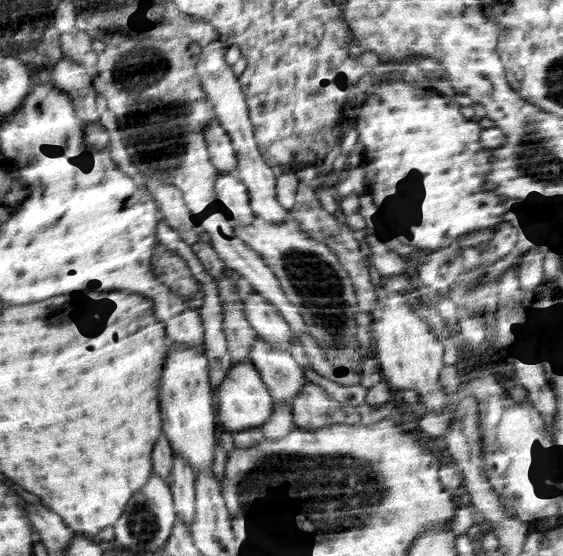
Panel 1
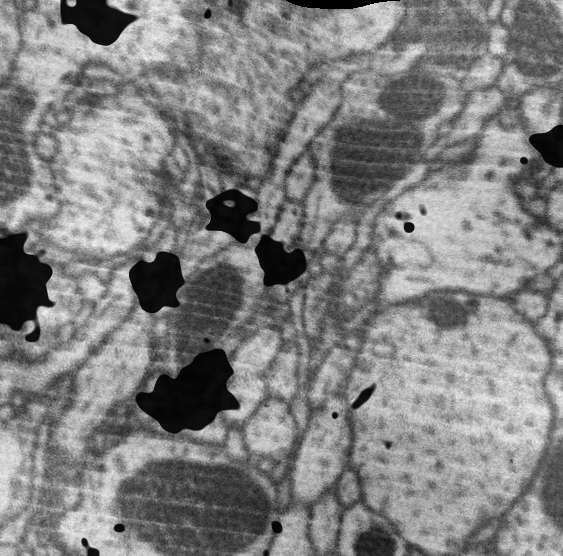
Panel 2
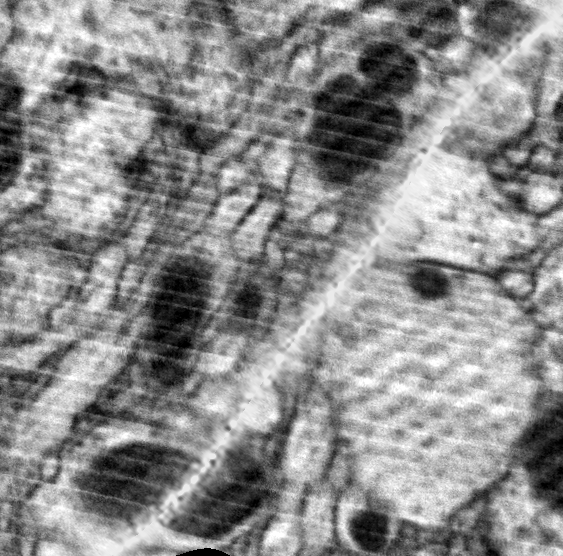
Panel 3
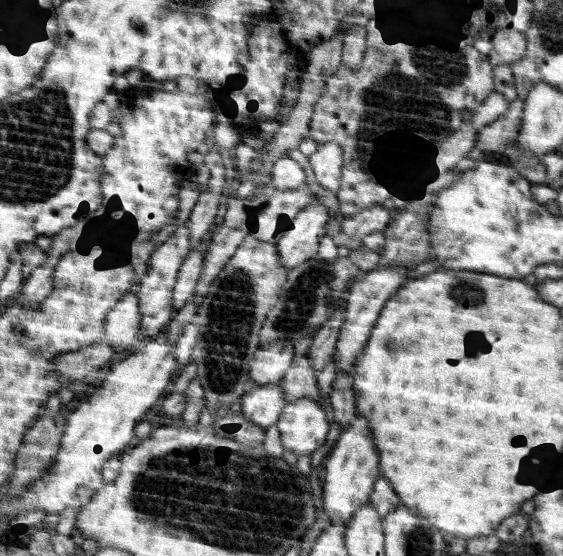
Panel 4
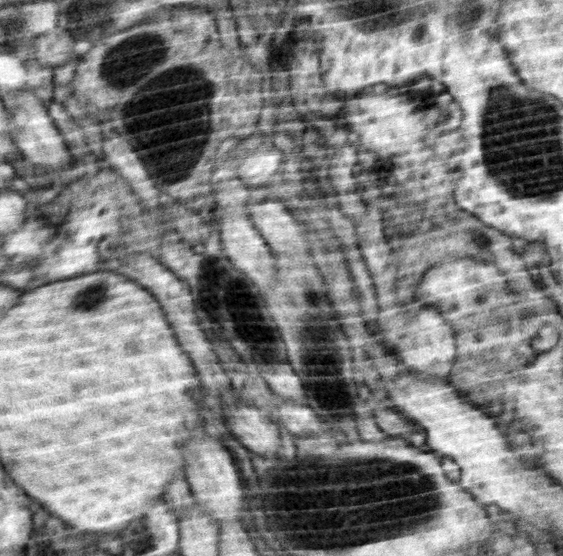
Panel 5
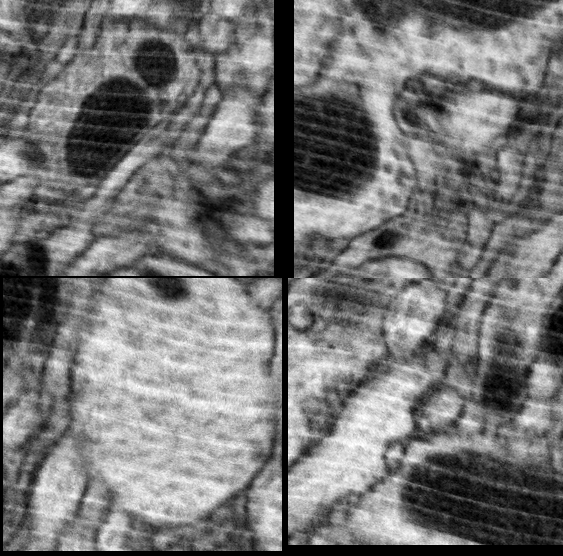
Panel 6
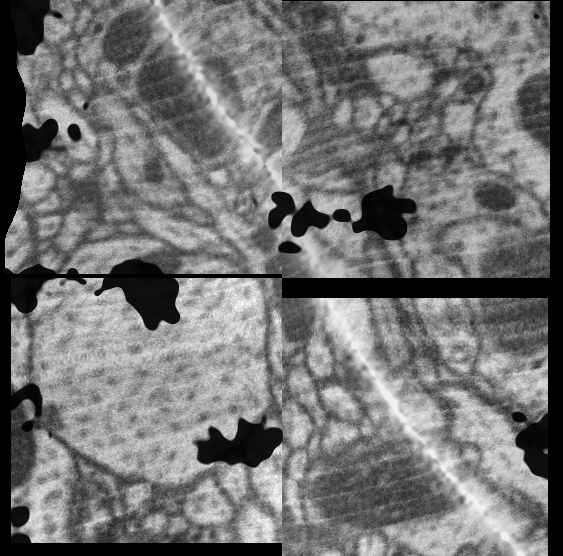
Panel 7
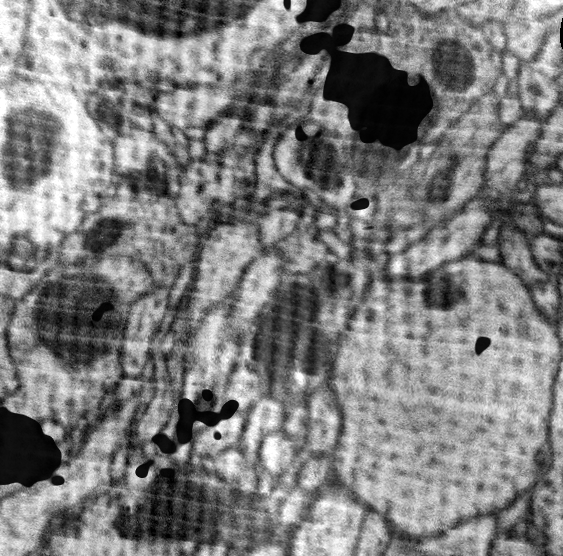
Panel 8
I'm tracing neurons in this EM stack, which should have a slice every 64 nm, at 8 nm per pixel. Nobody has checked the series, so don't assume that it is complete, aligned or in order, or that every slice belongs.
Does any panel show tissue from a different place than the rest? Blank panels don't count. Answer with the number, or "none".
none

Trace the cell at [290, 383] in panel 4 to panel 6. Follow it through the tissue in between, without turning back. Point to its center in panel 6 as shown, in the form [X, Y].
[9, 386]

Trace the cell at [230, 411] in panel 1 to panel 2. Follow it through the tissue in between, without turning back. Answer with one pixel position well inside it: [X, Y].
[272, 433]

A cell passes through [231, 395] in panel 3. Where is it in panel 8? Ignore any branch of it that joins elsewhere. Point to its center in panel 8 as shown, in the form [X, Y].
[225, 431]

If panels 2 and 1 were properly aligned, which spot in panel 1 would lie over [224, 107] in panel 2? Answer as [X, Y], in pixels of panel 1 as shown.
[305, 90]

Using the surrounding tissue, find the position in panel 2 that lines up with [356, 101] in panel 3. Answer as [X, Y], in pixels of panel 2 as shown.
[374, 131]

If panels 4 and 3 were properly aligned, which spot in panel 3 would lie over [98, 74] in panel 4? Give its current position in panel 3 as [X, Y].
[49, 70]

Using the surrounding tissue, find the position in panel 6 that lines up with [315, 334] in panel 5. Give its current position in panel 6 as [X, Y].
[510, 314]

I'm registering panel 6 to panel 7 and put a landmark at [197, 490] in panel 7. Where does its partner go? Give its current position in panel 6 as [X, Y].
[126, 528]

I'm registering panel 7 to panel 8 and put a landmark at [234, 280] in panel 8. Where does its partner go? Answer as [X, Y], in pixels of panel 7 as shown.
[334, 253]

